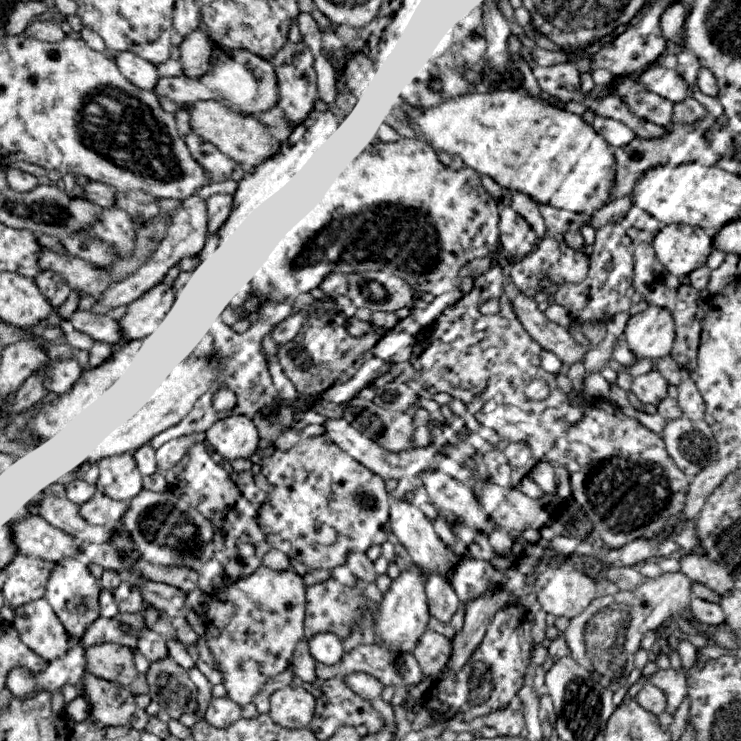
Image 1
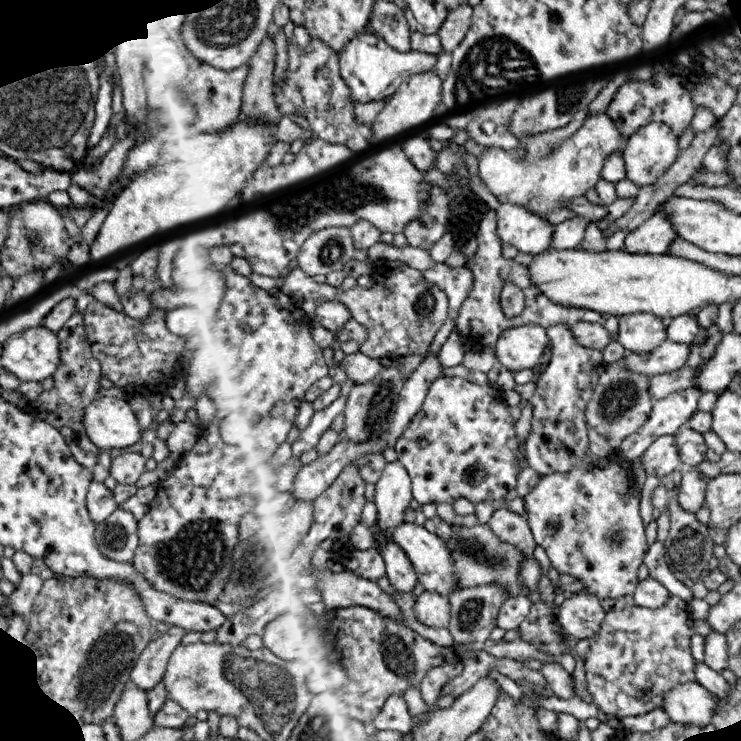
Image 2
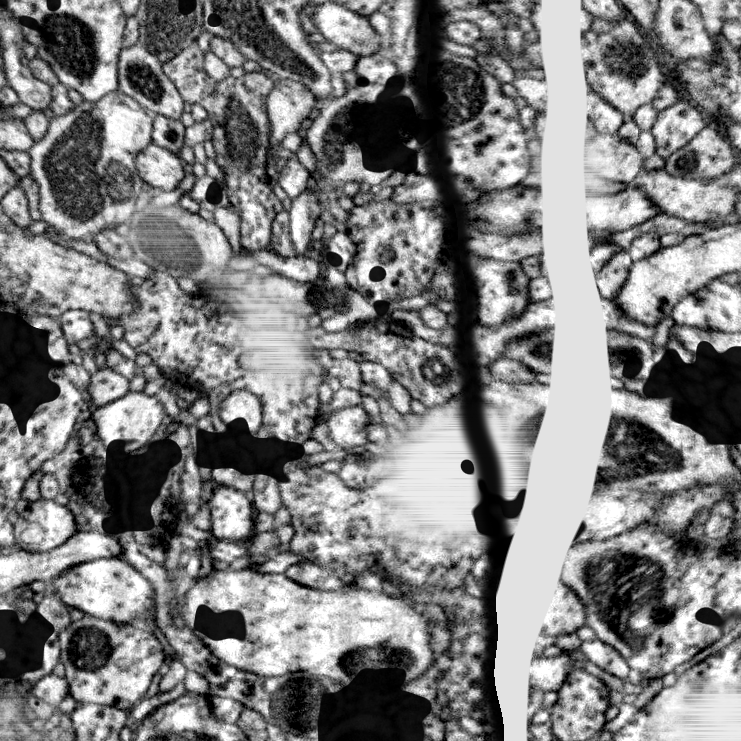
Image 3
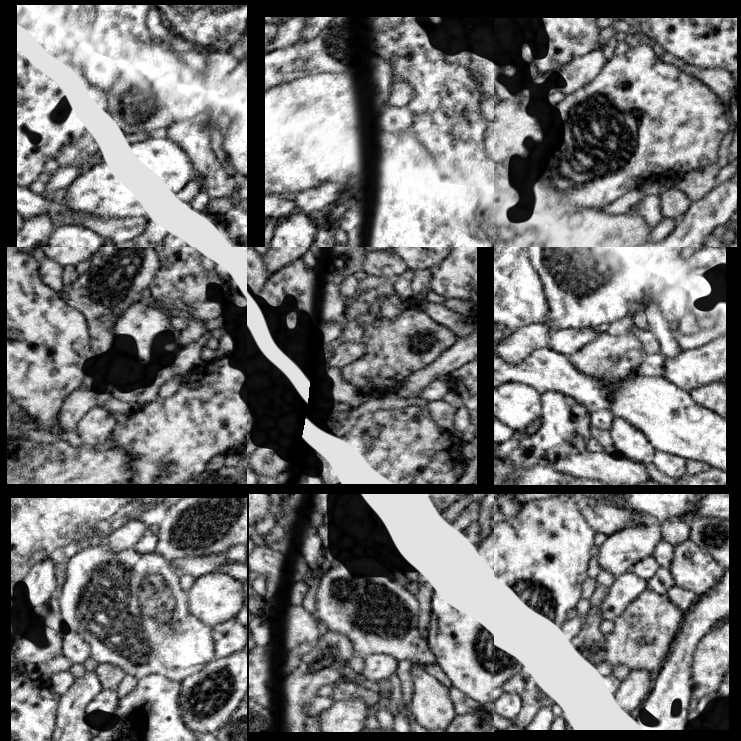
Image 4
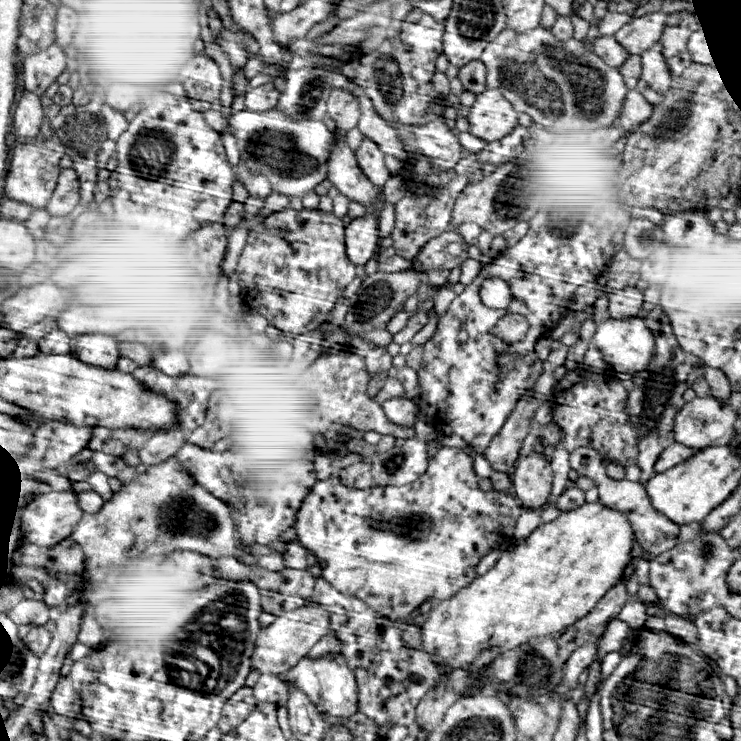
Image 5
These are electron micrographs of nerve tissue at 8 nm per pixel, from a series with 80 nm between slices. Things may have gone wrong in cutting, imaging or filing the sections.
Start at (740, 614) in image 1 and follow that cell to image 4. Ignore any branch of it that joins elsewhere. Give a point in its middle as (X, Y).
(38, 586)

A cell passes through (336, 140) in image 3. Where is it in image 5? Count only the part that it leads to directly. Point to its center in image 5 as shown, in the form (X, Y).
(292, 154)

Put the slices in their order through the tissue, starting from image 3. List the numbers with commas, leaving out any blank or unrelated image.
3, 4, 5, 2, 1

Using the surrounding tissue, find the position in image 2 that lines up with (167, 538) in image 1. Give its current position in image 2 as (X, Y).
(625, 409)

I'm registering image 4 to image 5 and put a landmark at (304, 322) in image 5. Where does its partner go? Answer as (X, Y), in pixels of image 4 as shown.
(407, 412)

